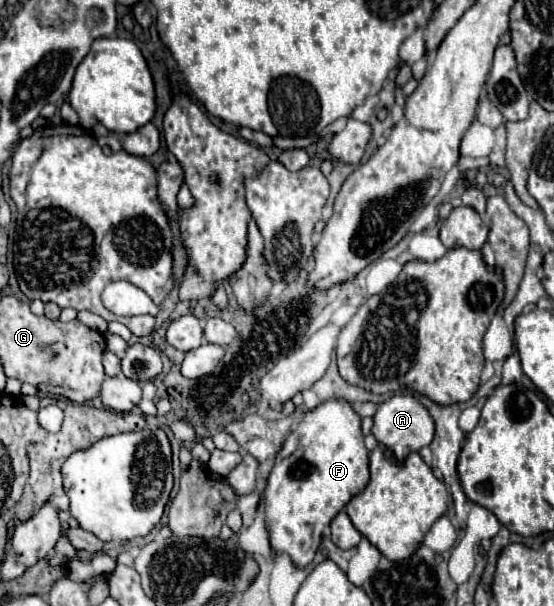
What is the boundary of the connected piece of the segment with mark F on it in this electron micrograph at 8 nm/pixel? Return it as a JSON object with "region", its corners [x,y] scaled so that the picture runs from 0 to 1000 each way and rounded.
{"region":[[[603,658],[549,682],[549,691],[513,728],[469,820],[491,913],[516,913],[534,936],[552,936],[570,916],[585,866],[639,817],[653,814],[664,790],[664,744],[657,741],[650,688],[632,665]]]}

